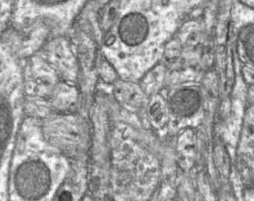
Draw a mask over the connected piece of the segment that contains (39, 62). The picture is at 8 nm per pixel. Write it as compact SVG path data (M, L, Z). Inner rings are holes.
M42 48L23 60L24 92L27 96L49 98L61 80L57 70L44 57Z

